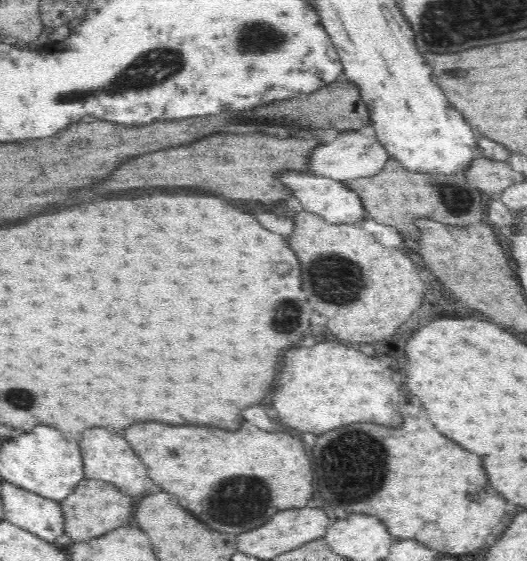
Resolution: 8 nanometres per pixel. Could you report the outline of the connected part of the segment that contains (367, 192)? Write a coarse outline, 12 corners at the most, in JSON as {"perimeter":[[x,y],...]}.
{"perimeter":[[406,169],[344,181],[380,224],[464,226],[484,216],[462,173]]}

